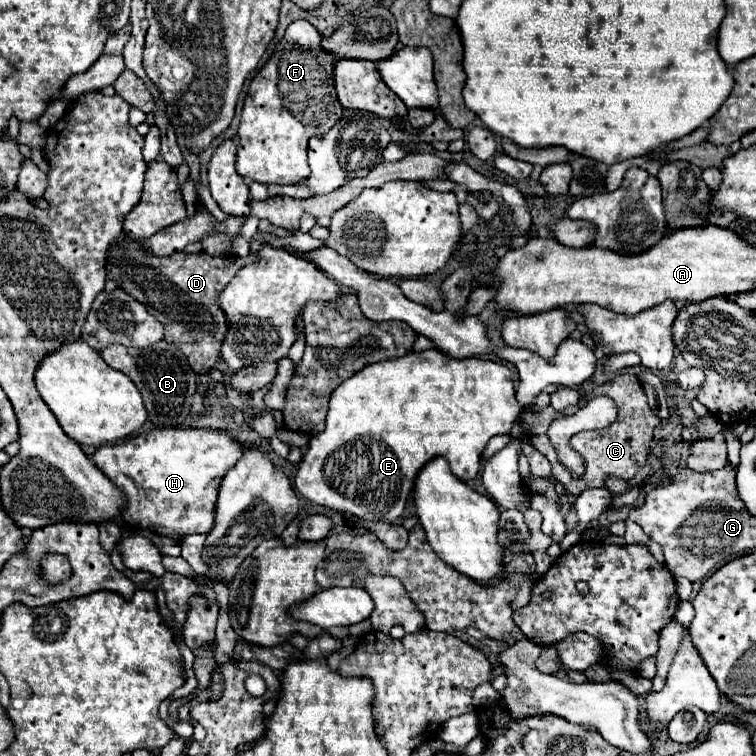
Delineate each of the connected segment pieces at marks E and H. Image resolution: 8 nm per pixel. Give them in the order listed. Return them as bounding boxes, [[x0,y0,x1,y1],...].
[[295,348,521,522],[91,428,243,540]]

